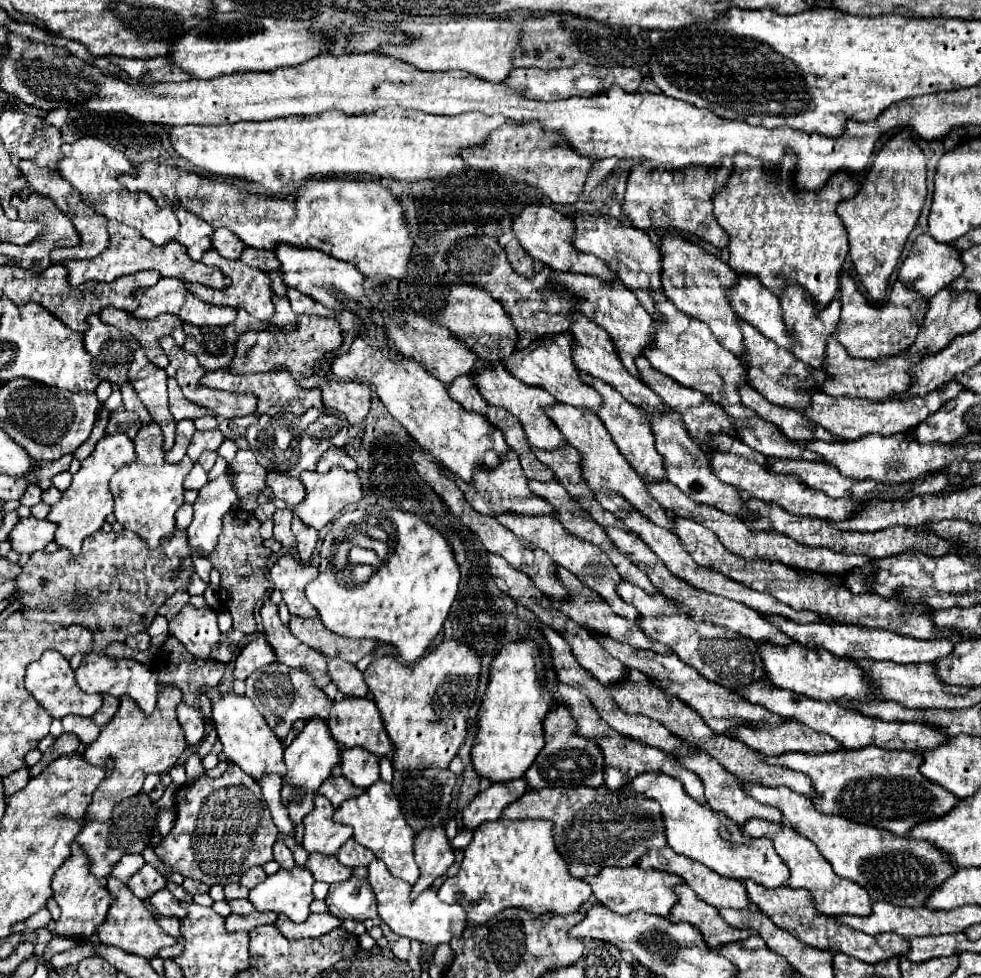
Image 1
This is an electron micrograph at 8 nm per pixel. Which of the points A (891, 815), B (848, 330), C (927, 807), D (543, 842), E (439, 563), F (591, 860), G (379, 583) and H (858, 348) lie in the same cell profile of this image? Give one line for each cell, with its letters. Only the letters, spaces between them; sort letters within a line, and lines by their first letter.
A C
B H
D
E G
F

